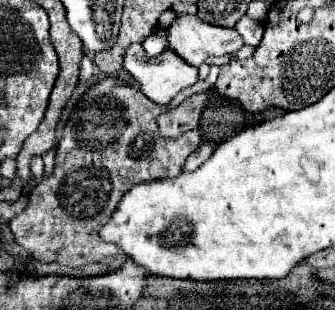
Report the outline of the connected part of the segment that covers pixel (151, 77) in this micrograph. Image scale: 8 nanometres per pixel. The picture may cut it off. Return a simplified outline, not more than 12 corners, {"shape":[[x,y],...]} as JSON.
{"shape":[[126,48],[122,68],[156,104],[198,80],[198,68],[164,50]]}

